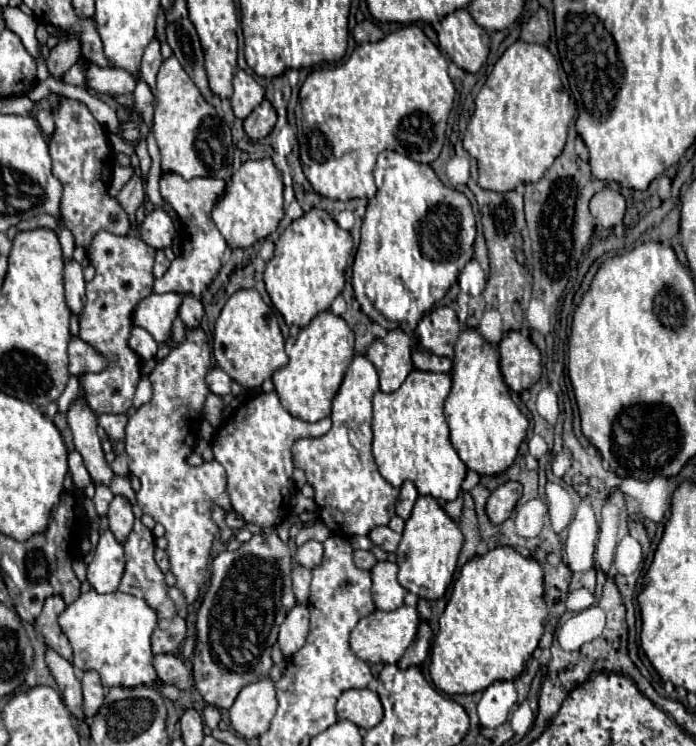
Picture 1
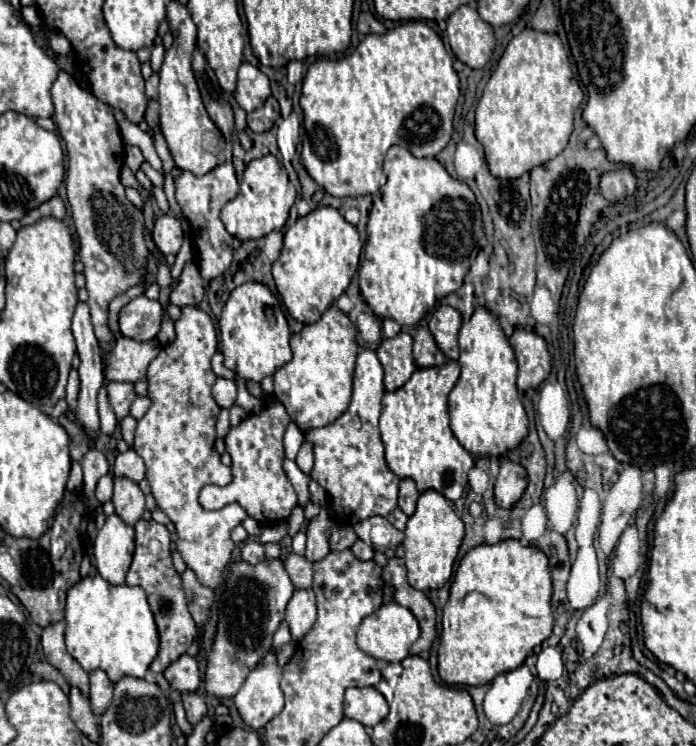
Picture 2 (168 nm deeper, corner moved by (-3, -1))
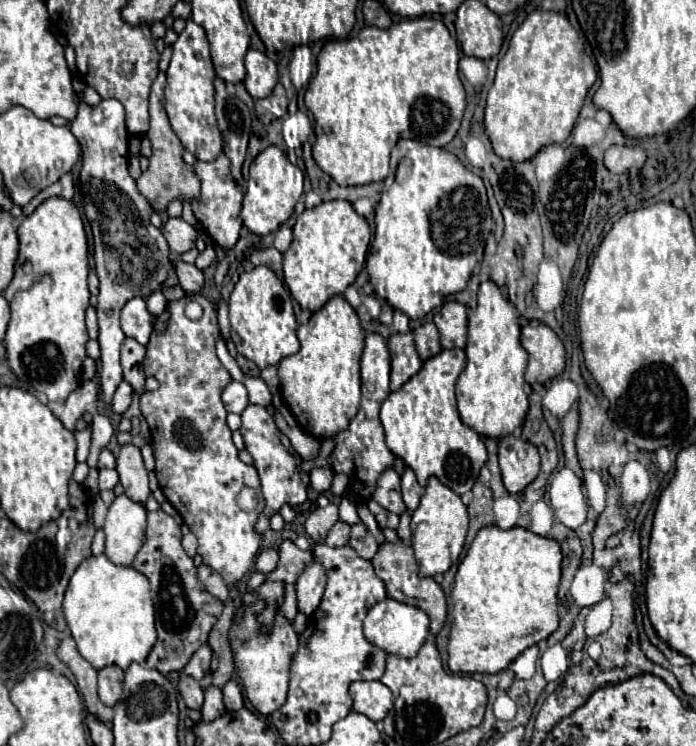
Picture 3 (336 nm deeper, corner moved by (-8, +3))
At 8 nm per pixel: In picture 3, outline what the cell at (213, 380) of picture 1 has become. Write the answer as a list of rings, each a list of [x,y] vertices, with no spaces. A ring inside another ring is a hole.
[[[231,382],[225,390],[223,390],[223,404],[227,408],[227,412],[235,412],[235,414],[241,414],[247,406],[249,406],[249,400],[247,400],[247,390],[241,382]]]

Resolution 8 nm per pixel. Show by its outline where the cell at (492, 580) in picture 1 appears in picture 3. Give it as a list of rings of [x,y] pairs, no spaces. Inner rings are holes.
[[[495,524],[481,528],[455,574],[455,588],[451,592],[453,626],[447,646],[449,668],[465,674],[495,674],[505,670],[529,646],[547,640],[559,626],[557,588],[561,580],[561,560],[561,546],[553,538],[519,526],[509,530],[501,530]]]

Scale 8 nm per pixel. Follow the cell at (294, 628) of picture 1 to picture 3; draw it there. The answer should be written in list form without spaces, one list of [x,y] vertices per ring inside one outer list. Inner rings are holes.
[[[313,560],[303,574],[297,578],[297,604],[299,604],[299,612],[311,616],[313,610],[319,606],[323,590],[327,584],[327,576],[325,576],[325,568],[321,566],[321,562]]]

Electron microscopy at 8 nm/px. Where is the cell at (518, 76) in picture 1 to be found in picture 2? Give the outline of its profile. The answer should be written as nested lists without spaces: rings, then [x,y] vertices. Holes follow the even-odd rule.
[[[526,28],[518,36],[514,36],[512,42],[506,46],[476,106],[476,138],[484,146],[490,174],[502,180],[512,180],[556,158],[568,144],[568,138],[572,134],[574,112],[580,106],[582,98],[584,92],[572,76],[568,54],[556,34]]]

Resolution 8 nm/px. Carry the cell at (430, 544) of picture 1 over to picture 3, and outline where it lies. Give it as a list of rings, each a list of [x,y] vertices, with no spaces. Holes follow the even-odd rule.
[[[431,476],[425,494],[411,516],[411,546],[415,550],[421,576],[443,574],[451,568],[451,564],[459,560],[459,552],[463,550],[467,536],[467,524],[467,506],[461,502],[459,494],[455,494],[451,488],[447,488],[435,476]]]

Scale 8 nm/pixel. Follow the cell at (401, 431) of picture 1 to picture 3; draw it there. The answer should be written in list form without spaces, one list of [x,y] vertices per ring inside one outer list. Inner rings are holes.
[[[441,350],[437,356],[425,360],[423,368],[405,382],[405,386],[391,392],[381,406],[381,422],[389,450],[417,474],[421,486],[427,484],[429,476],[437,476],[457,494],[465,494],[473,488],[487,462],[483,438],[465,426],[457,412],[455,382],[465,364],[465,350]]]

